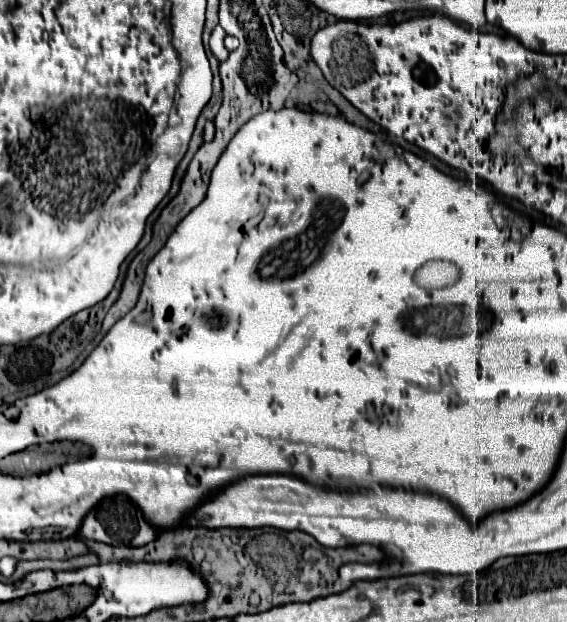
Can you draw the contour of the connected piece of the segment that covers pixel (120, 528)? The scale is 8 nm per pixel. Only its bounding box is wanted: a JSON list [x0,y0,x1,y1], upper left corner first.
[81,496,157,546]

